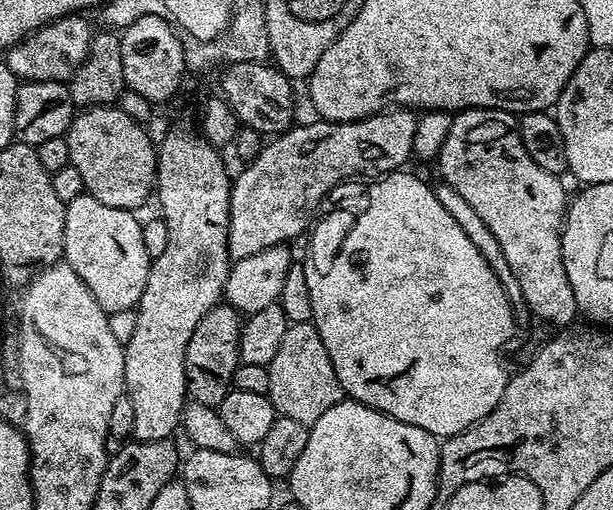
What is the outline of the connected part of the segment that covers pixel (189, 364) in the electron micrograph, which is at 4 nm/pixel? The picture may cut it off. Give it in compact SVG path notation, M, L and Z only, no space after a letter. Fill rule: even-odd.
M225 303L211 307L204 315L204 319L196 323L196 331L192 331L192 339L188 339L188 351L184 355L189 400L217 407L224 399L224 395L230 393L234 372L240 364L238 352L243 324L243 318L238 310Z

